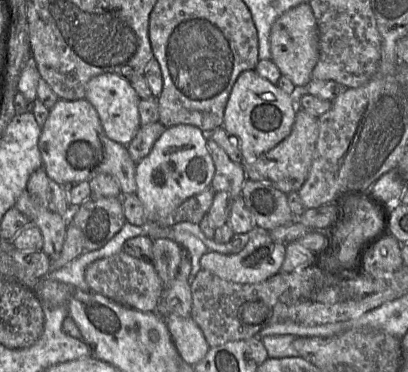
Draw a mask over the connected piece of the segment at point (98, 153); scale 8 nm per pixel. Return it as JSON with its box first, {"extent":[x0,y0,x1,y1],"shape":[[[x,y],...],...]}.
{"extent":[38,98,137,195],"shape":[[[85,98],[74,101],[58,99],[41,128],[38,148],[42,167],[60,185],[71,187],[98,174],[109,174],[117,180],[122,195],[136,193],[137,163],[131,159],[126,146],[105,135],[97,111]]]}

